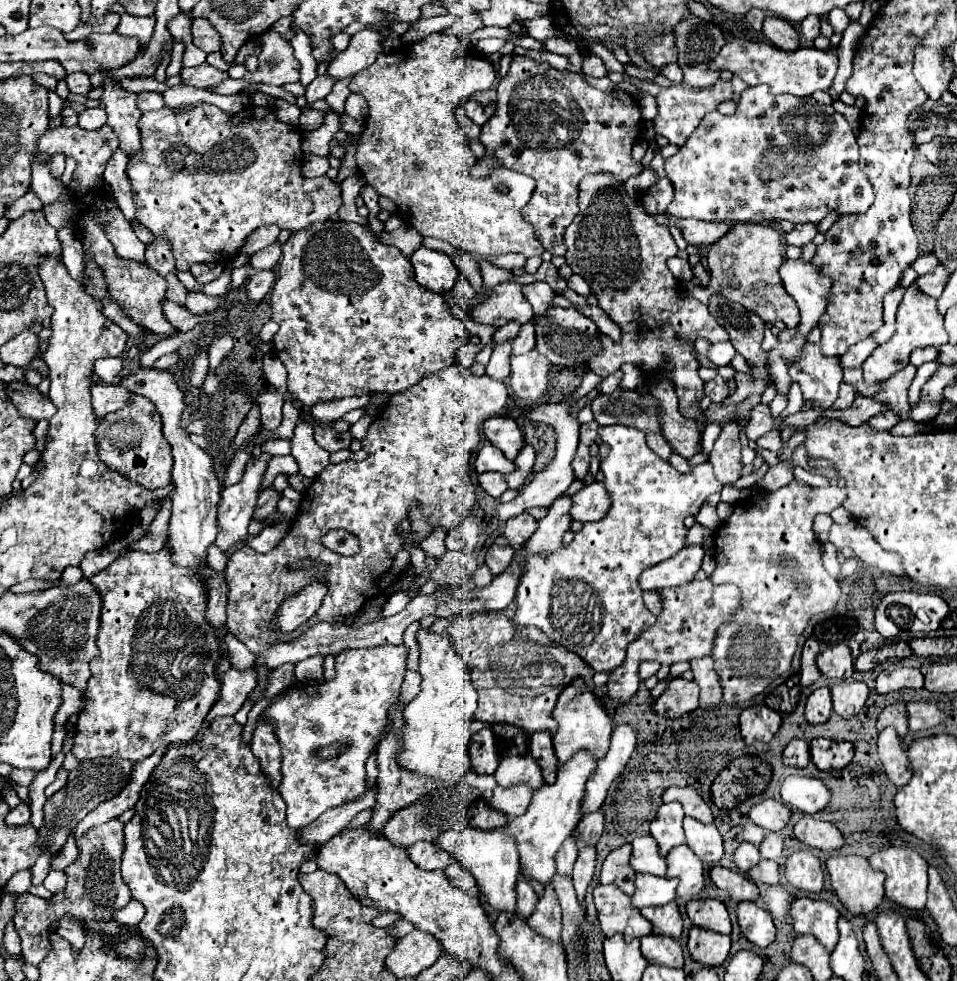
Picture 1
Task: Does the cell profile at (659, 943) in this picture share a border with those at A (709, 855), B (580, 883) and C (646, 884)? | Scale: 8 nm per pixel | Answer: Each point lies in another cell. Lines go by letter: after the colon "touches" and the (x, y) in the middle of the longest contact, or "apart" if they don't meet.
A: apart
B: apart
C: apart

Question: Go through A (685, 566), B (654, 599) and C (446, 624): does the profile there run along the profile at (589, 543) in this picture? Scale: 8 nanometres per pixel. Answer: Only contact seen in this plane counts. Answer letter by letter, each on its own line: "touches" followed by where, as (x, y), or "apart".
A: touches (655, 565)
B: touches (647, 605)
C: touches (549, 639)

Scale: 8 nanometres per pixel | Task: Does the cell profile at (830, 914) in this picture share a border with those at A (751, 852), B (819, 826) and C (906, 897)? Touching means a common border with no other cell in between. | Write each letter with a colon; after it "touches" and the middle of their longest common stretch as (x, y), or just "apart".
A: apart
B: apart
C: apart

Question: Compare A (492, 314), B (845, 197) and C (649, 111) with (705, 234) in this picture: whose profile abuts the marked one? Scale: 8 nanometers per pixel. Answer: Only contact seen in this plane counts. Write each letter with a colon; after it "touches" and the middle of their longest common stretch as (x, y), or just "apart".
A: apart
B: touches (698, 219)
C: apart

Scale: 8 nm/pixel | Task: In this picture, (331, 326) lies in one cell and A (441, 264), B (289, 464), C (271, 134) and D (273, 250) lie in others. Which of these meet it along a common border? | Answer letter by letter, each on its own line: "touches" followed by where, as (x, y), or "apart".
A: touches (419, 283)
B: apart
C: touches (312, 224)
D: touches (281, 255)

